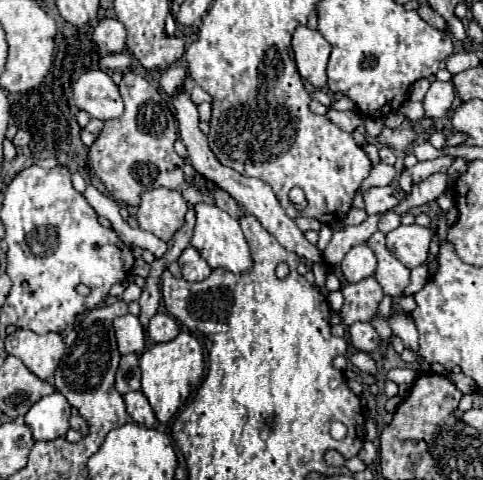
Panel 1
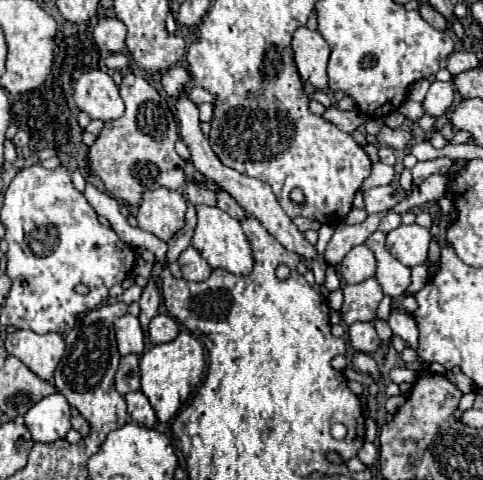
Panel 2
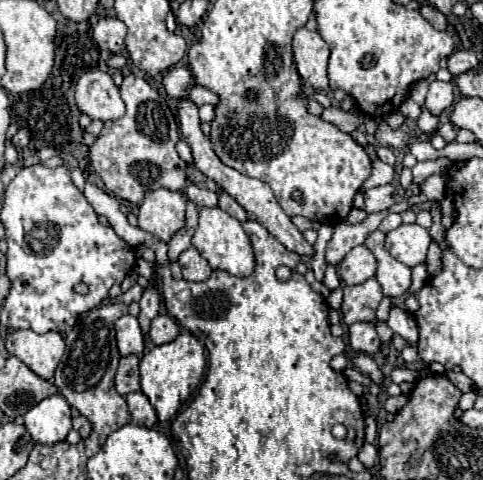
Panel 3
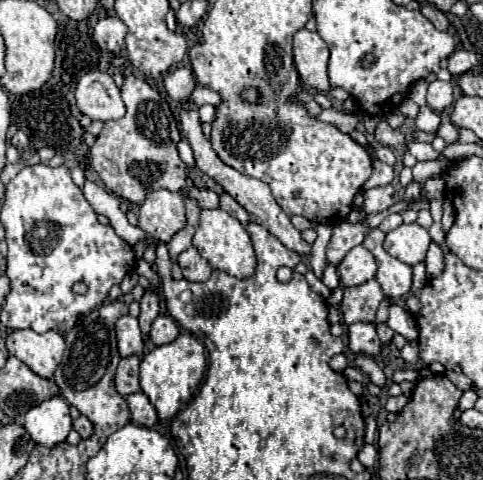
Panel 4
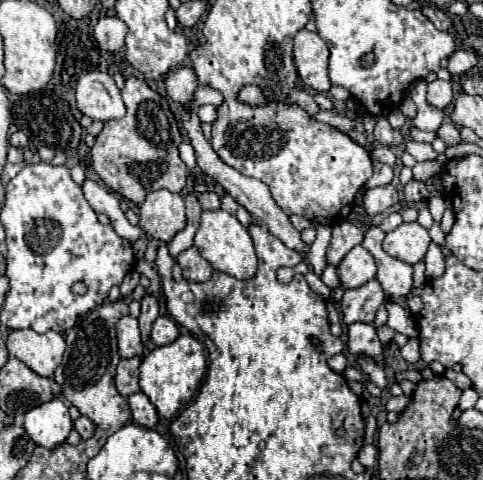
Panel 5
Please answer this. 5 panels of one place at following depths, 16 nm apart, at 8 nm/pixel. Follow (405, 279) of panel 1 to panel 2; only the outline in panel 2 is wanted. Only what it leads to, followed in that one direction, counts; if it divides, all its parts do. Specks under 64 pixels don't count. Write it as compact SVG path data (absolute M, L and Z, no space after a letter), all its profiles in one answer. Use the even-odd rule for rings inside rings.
M376 230L368 240L364 242L376 256L378 260L378 270L376 270L376 280L382 286L384 294L390 298L400 298L406 294L406 288L410 286L410 268L398 262L384 246L386 234Z

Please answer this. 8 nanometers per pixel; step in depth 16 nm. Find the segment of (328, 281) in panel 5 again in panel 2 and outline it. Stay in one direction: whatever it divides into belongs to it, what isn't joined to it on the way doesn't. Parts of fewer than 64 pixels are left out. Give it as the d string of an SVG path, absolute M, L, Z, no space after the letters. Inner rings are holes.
M328 265L326 269L324 285L330 292L335 291L341 287L340 279L336 274L335 267L332 265Z

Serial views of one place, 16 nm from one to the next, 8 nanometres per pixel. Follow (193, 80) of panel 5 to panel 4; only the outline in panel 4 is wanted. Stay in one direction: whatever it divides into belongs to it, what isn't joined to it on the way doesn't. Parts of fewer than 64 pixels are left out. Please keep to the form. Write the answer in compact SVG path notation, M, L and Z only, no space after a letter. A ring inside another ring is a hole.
M178 66L164 76L164 86L172 100L178 100L180 104L184 104L184 102L190 102L192 90L198 86L198 82L194 72L188 66Z

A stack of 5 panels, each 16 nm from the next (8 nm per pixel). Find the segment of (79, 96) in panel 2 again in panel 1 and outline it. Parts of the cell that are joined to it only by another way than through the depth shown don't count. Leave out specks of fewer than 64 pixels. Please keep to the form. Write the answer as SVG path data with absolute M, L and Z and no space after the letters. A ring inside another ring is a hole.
M102 70L84 72L74 84L76 106L90 114L90 118L112 120L124 112L122 98L114 80Z

